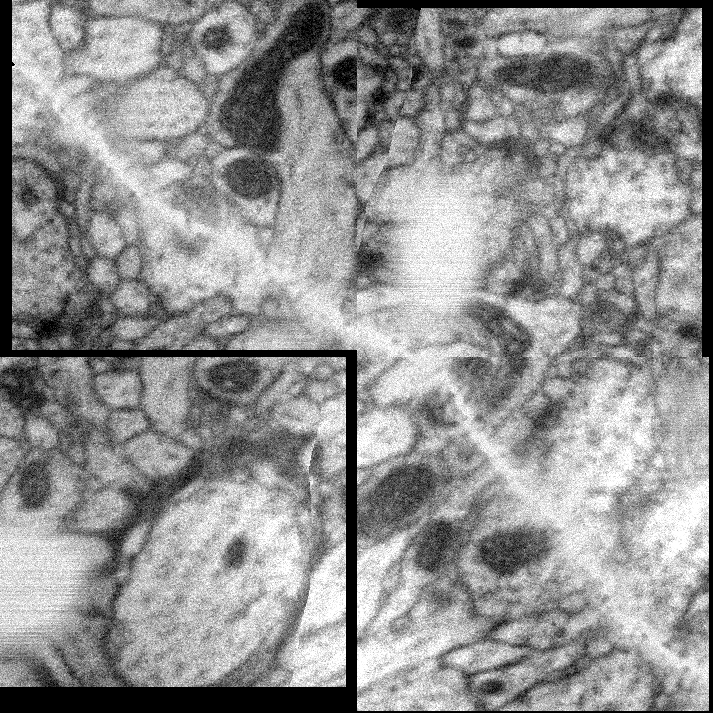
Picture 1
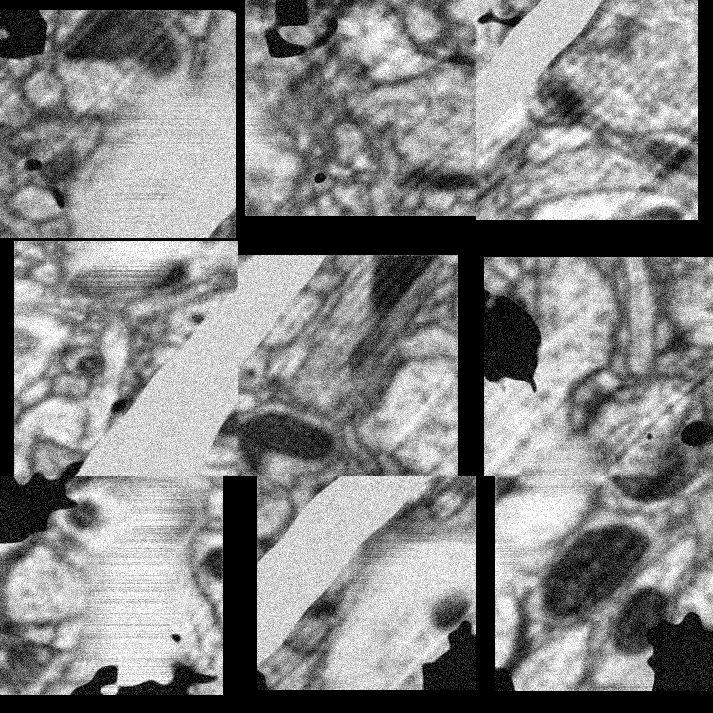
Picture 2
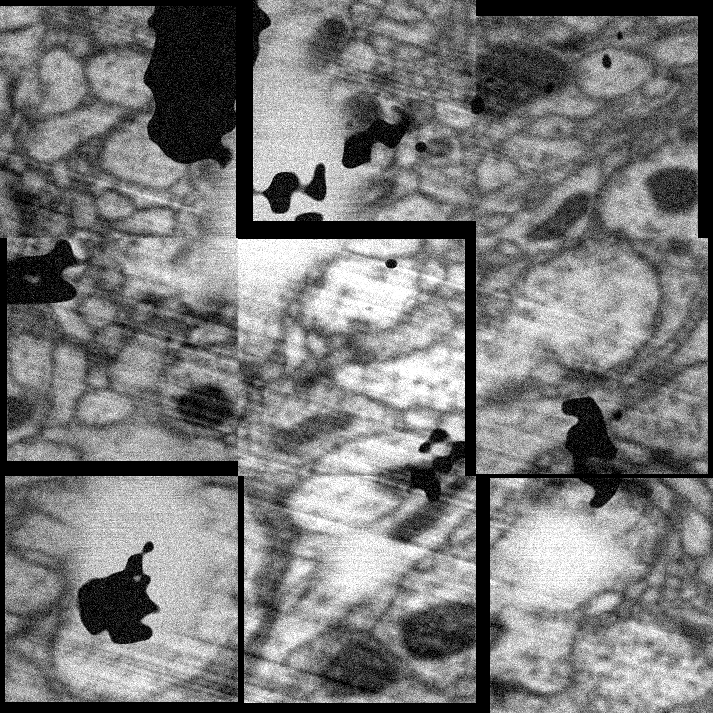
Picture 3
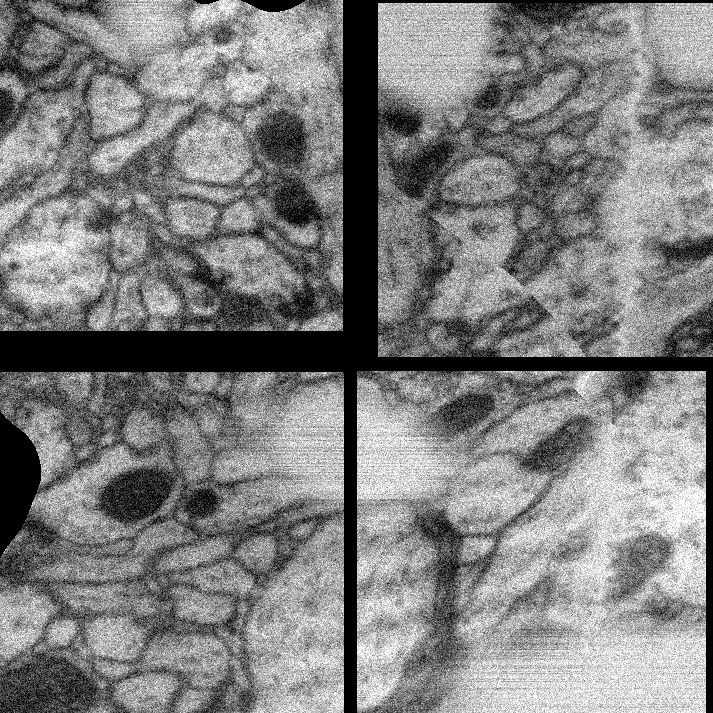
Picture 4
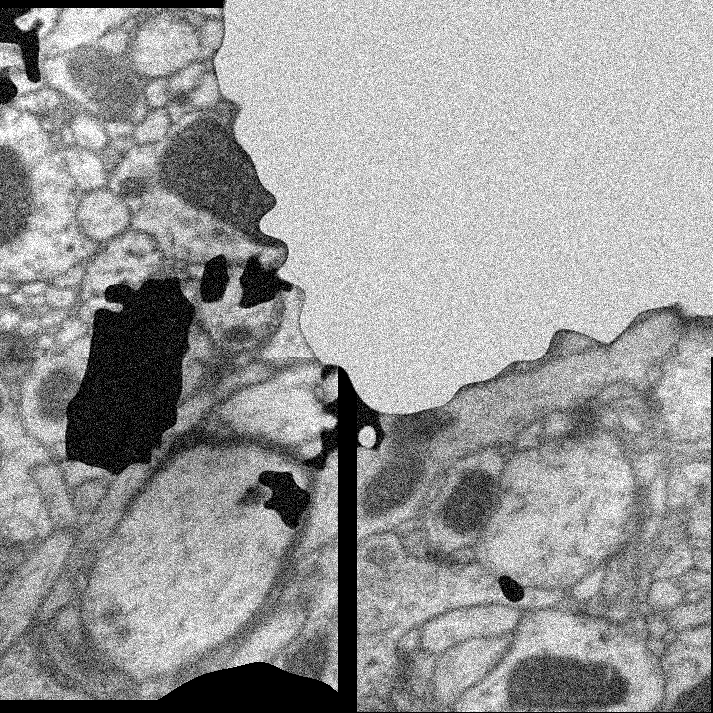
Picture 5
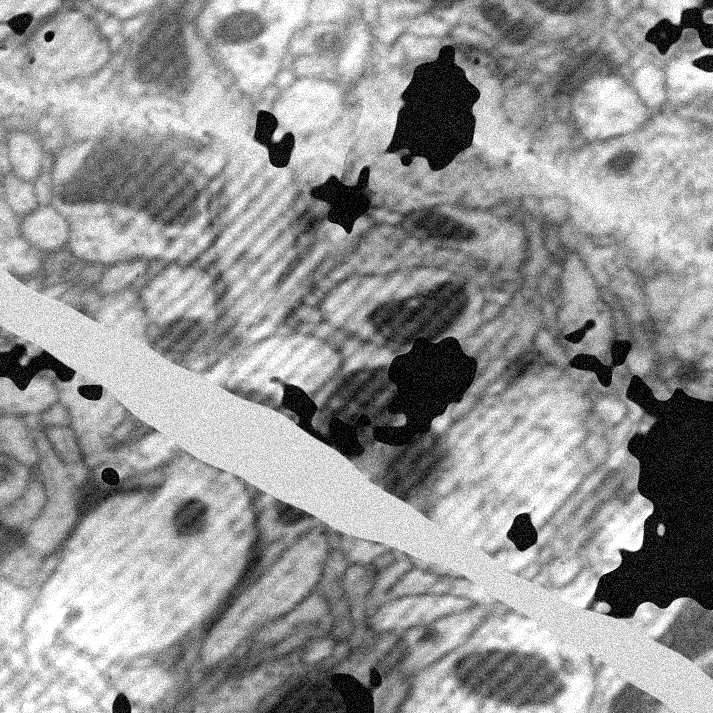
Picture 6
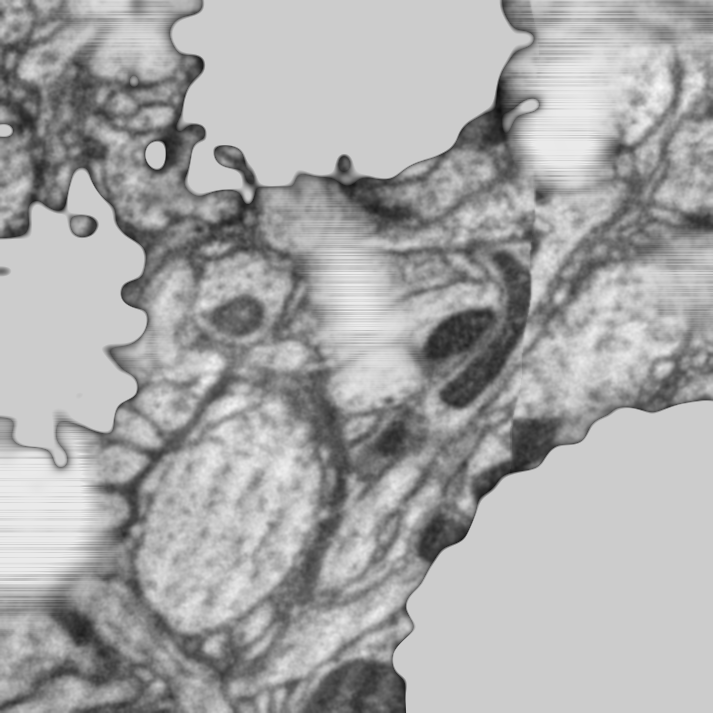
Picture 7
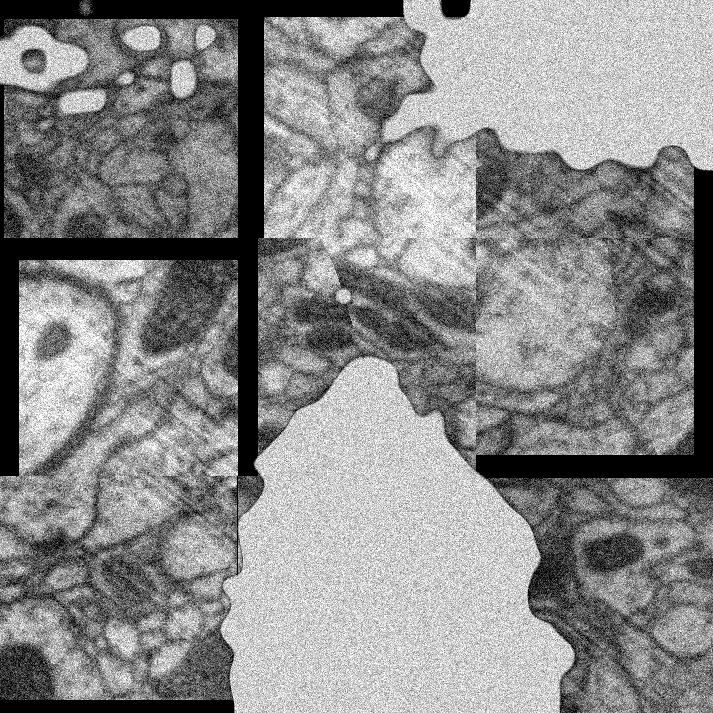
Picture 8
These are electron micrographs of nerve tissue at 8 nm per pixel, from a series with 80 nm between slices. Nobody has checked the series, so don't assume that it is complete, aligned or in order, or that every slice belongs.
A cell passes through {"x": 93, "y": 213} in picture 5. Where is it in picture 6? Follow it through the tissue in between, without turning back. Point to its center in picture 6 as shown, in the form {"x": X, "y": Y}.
{"x": 47, "y": 230}

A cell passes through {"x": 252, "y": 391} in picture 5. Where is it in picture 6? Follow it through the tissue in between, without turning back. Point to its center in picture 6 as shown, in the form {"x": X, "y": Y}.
{"x": 289, "y": 365}

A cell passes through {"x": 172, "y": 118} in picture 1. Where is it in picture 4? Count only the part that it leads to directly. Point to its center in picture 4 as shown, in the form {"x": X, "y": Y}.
{"x": 210, "y": 148}

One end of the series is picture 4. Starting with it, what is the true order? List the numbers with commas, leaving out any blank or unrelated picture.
4, 3, 7, 1, 2, 6, 8, 5

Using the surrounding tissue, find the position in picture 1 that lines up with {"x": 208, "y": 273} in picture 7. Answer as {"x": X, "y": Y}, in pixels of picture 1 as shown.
{"x": 237, "y": 345}

